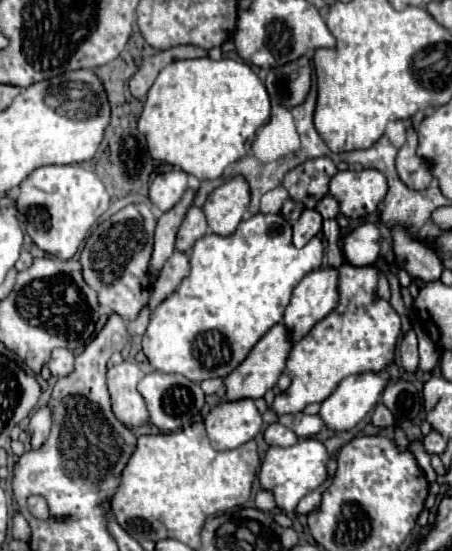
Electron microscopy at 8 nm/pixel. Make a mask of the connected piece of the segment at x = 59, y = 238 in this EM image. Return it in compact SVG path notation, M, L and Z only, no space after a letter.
M78 164L42 166L36 168L20 184L16 204L22 222L26 222L26 232L34 240L34 244L60 260L70 260L78 252L82 240L88 236L92 224L108 208L110 196L100 178L88 168L82 168Z

